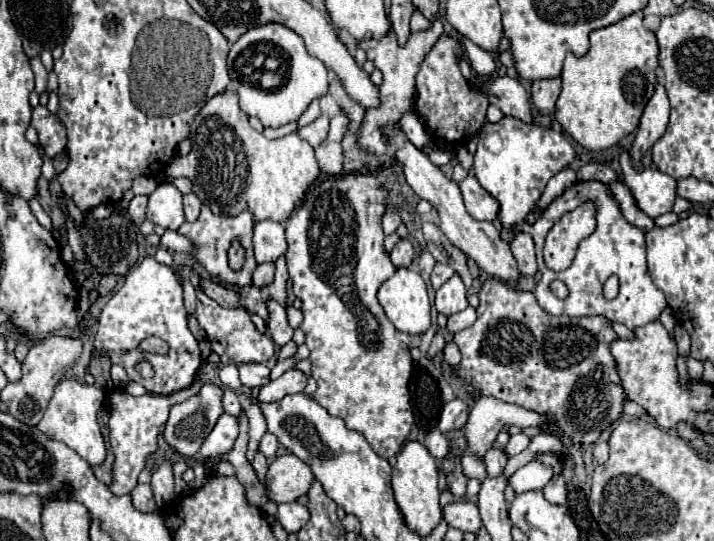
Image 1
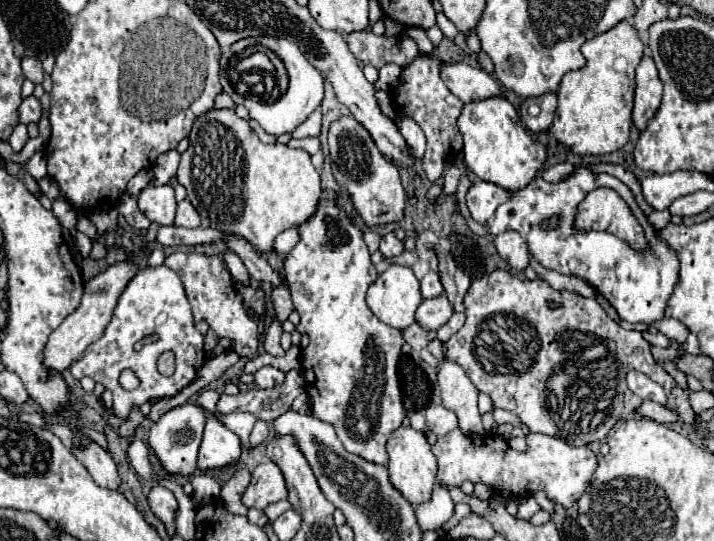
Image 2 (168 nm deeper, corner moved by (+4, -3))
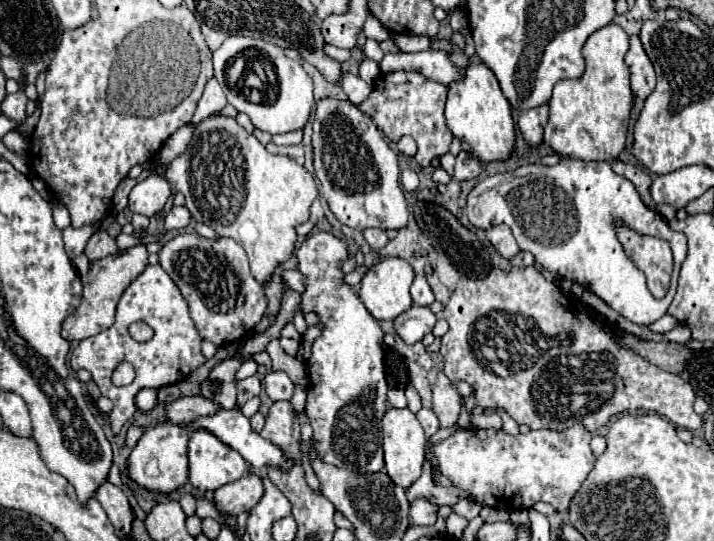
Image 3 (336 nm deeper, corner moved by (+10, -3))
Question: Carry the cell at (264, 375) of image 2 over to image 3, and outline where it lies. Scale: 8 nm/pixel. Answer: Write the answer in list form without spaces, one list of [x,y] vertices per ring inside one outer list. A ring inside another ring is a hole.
[[[268,372],[264,378],[264,390],[270,400],[290,400],[294,394],[294,384],[284,372]]]

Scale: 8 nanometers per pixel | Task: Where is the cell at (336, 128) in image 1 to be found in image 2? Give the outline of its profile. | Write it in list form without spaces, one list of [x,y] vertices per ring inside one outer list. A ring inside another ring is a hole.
[[[318,112],[310,114],[294,132],[292,132],[294,138],[306,138],[306,136],[320,136],[320,118],[318,118]]]

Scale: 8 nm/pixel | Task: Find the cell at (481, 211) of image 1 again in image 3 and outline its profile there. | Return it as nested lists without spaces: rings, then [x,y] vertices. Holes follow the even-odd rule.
[[[562,158],[556,166],[542,166],[542,164],[526,164],[520,166],[512,172],[506,174],[494,174],[484,180],[480,180],[472,192],[468,194],[468,206],[466,206],[466,216],[468,220],[482,230],[488,230],[496,224],[508,224],[512,228],[512,234],[516,236],[516,242],[520,250],[532,252],[536,262],[546,268],[548,272],[568,278],[584,286],[586,290],[594,292],[600,296],[608,306],[612,306],[618,314],[624,318],[636,322],[636,324],[652,324],[658,318],[662,318],[676,294],[676,280],[682,262],[686,260],[688,246],[686,246],[686,236],[682,232],[674,232],[668,222],[652,208],[648,208],[634,184],[616,174],[610,168],[610,162],[584,162],[584,160],[572,160],[572,158]],[[616,222],[622,222],[624,226],[632,228],[638,234],[654,236],[660,240],[666,240],[672,248],[674,254],[674,272],[672,272],[672,284],[668,294],[662,300],[652,298],[644,274],[632,264],[632,260],[624,254],[622,244],[616,238]]]

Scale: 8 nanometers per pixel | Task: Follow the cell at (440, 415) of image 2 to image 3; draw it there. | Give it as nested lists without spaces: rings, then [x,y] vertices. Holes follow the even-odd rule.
[[[422,408],[418,414],[418,420],[420,420],[420,424],[422,424],[422,428],[424,428],[424,432],[426,432],[426,436],[432,436],[434,432],[438,432],[438,418],[436,418],[436,414],[430,410],[430,408]]]

